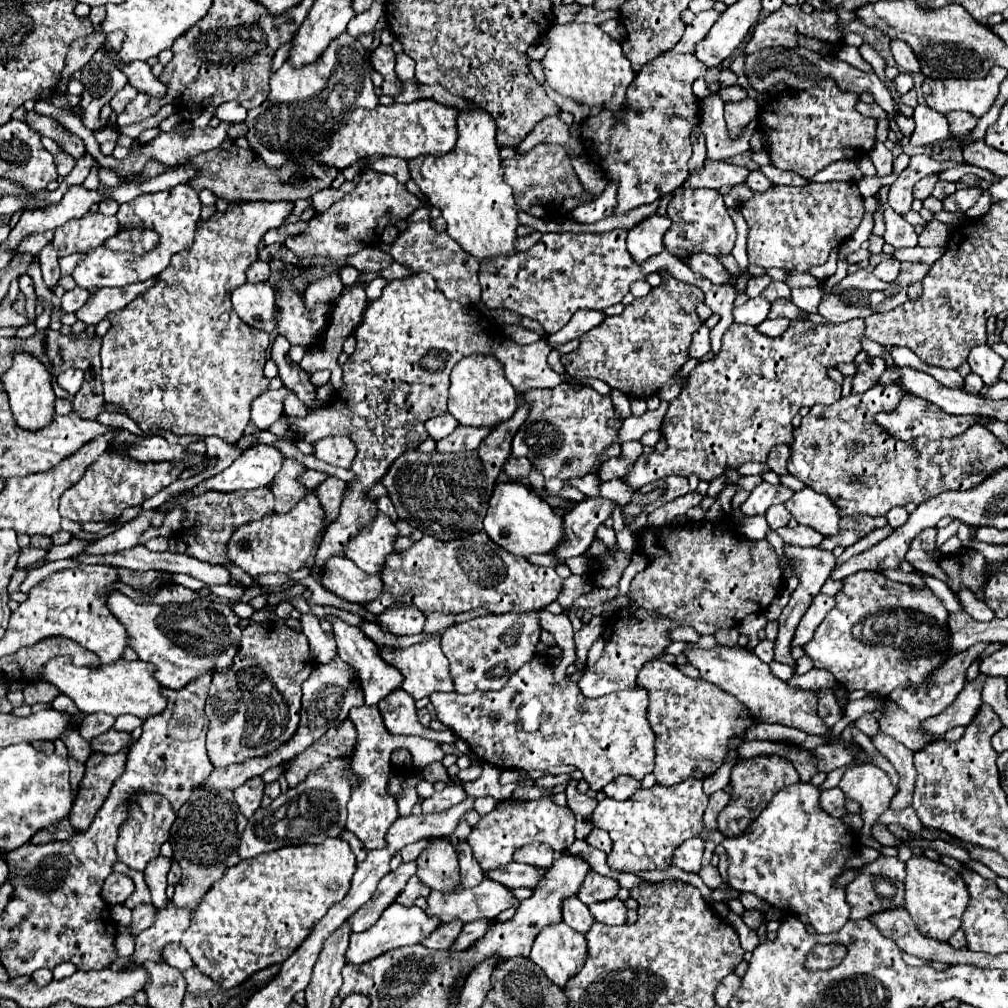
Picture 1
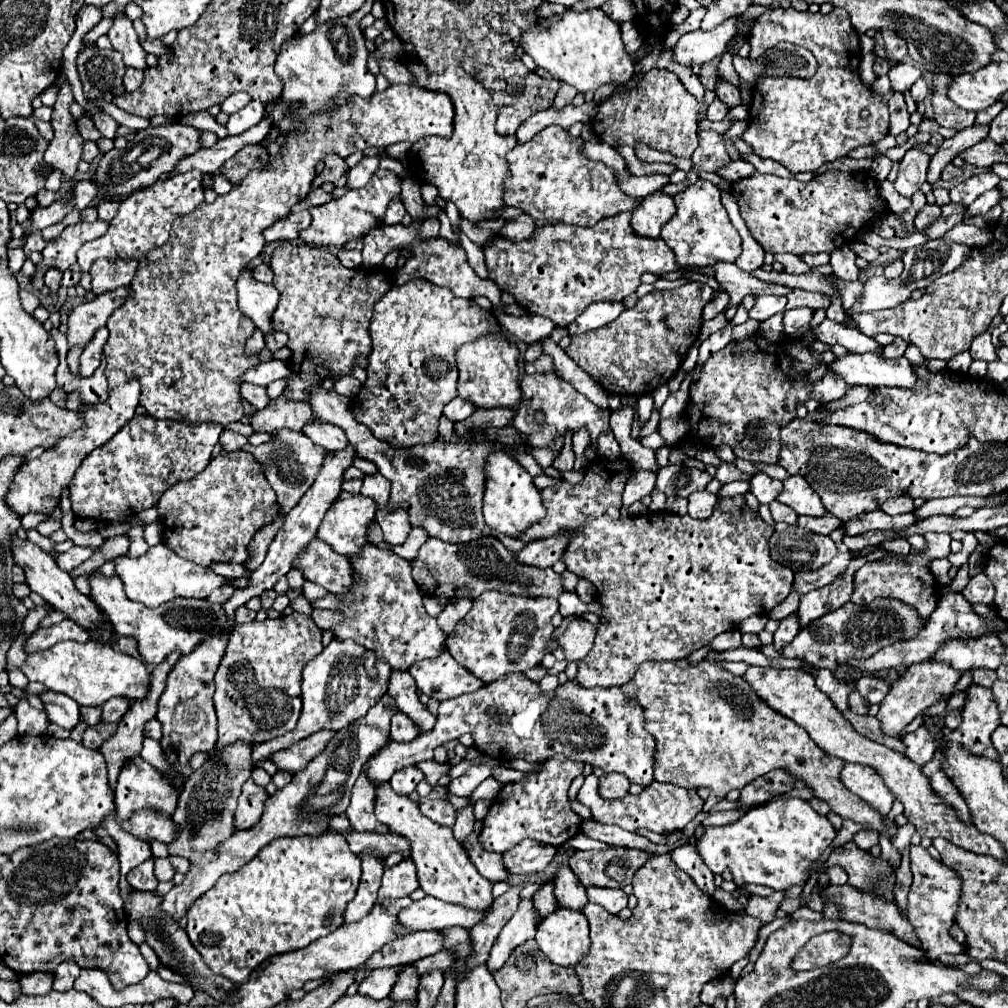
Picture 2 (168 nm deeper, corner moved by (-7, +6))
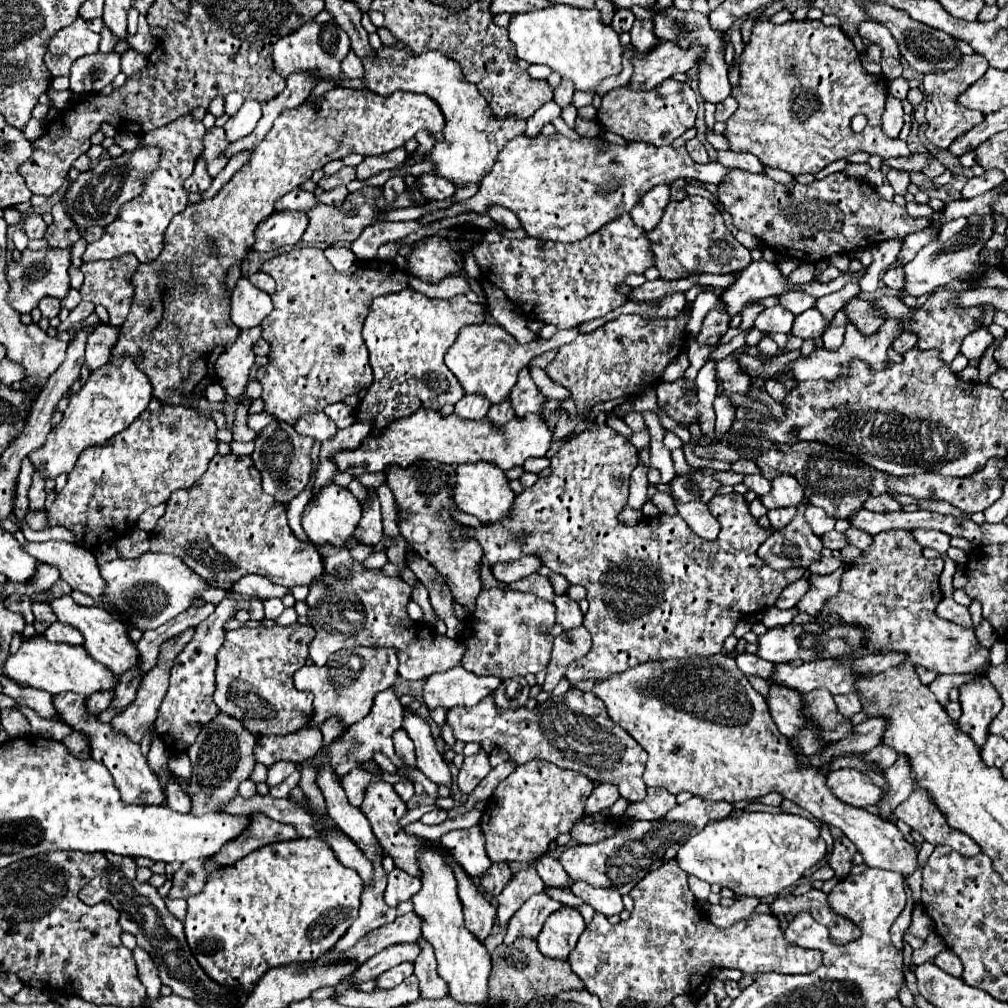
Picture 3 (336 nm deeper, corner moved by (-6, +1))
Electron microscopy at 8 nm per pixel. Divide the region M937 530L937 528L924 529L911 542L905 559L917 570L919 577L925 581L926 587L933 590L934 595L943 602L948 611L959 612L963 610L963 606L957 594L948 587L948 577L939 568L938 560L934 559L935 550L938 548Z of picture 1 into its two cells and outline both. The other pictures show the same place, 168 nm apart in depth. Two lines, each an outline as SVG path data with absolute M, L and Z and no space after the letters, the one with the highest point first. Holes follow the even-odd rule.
M937 528L924 529L917 538L911 542L909 552L905 559L910 563L917 572L927 573L938 577L941 581L948 582L948 577L939 568L938 560L934 559L935 550L938 548L936 545Z
M918 572L918 574L919 577L923 578L923 581L925 581L926 587L933 590L934 595L943 602L944 607L947 608L948 611L959 612L963 610L963 606L961 605L957 594L951 591L951 588L948 587L946 582L927 573Z

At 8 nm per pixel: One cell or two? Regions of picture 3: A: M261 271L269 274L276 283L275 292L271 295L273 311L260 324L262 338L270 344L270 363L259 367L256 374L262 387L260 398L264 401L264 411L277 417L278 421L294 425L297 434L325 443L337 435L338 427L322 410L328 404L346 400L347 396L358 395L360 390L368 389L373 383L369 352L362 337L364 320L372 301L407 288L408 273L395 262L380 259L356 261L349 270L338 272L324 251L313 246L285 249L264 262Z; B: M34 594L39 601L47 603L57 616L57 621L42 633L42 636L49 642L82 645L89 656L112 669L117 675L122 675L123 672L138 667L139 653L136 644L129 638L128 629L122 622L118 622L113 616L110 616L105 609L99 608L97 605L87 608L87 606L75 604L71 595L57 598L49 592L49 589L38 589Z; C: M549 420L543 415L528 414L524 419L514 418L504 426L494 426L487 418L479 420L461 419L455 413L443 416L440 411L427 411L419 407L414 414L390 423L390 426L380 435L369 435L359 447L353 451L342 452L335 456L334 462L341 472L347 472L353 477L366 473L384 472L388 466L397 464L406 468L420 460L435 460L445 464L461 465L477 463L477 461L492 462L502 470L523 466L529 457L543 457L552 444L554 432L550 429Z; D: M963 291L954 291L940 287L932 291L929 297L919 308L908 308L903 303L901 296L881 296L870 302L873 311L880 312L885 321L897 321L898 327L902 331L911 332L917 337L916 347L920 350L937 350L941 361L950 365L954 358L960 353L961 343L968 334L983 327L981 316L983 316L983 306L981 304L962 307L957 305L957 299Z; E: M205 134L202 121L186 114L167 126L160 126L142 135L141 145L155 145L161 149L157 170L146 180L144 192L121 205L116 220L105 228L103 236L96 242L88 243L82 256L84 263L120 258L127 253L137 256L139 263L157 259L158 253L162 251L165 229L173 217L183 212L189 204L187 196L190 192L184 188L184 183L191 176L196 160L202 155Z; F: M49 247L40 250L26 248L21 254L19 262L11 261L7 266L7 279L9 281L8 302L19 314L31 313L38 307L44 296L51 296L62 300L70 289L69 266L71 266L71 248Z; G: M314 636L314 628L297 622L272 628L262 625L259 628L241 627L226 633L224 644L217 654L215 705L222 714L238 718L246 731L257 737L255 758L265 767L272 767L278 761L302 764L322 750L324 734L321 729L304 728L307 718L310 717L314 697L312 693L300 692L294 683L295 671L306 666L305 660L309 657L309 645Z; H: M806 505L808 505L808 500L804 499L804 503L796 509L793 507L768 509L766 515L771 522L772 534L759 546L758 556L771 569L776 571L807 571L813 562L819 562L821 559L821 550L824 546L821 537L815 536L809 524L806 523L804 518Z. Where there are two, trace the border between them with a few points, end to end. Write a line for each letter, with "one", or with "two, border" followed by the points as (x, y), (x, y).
A: two, border (321, 412), (316, 411), (312, 414), (303, 415), (294, 425)
B: two, border (57, 621), (72, 625), (82, 636), (82, 644)
C: one
D: one
E: one
F: one
G: two, border (303, 728), (285, 735), (270, 734), (257, 738)
H: two, border (796, 508), (793, 517), (783, 527), (772, 531)

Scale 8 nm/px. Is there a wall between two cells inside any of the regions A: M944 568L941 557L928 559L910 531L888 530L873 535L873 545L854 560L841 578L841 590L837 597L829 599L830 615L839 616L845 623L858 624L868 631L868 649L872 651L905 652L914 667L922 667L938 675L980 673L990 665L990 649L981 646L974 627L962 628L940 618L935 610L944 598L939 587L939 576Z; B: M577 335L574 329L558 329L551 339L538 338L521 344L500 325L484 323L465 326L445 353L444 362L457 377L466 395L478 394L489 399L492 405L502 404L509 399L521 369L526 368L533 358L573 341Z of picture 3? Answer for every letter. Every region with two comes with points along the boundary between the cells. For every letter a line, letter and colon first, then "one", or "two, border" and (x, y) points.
A: one
B: one

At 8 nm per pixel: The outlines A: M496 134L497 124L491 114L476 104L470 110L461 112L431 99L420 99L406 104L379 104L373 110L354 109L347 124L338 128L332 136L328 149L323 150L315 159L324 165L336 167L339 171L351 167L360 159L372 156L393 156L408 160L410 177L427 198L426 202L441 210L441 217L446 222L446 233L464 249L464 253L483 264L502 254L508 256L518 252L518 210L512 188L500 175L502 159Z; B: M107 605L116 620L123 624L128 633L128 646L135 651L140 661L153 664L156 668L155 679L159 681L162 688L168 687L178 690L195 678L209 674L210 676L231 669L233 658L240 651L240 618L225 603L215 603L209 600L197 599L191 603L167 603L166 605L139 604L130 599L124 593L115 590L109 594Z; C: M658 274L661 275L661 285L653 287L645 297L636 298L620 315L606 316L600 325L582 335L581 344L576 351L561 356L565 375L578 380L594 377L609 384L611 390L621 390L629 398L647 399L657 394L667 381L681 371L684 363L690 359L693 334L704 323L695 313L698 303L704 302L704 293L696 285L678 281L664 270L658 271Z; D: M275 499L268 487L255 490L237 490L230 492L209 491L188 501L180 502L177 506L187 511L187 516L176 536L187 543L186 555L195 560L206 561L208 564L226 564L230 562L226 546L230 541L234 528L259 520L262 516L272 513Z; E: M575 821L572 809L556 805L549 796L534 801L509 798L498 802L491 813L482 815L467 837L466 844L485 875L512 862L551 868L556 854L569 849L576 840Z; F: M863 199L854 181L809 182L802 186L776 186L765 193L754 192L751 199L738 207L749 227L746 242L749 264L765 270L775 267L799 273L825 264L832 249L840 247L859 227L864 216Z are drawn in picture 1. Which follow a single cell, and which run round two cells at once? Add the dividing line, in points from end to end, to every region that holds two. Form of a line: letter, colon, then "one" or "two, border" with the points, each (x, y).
A: two, border (460, 112), (455, 117), (455, 144), (448, 152), (440, 155), (421, 155), (408, 160)
B: one
C: one
D: one
E: two, border (556, 853), (549, 845), (535, 842), (528, 843), (521, 846), (512, 855), (513, 861)
F: one

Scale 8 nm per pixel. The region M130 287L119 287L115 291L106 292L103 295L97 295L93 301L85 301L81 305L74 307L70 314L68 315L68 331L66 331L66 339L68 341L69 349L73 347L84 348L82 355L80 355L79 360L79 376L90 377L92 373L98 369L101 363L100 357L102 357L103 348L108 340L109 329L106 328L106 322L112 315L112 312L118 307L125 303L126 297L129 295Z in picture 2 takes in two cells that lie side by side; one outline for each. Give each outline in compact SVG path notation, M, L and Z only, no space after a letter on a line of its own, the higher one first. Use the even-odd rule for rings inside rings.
M119 287L115 291L97 295L93 301L85 301L74 307L68 315L68 331L66 339L69 349L73 347L86 348L94 332L100 327L106 326L106 322L112 312L125 303L129 295L130 287Z
M106 326L100 327L94 332L94 336L89 343L87 343L86 348L82 351L79 360L79 376L90 377L92 373L98 369L98 366L101 363L100 357L102 357L103 348L108 340L109 329Z

